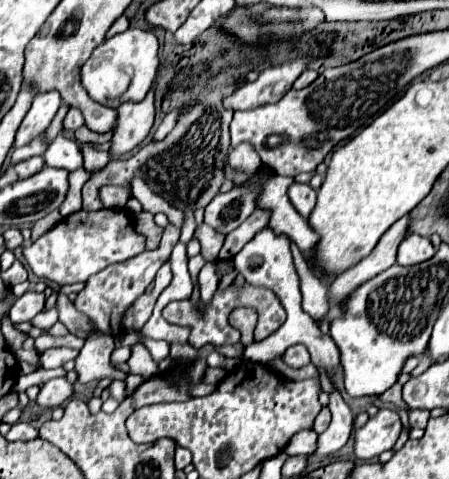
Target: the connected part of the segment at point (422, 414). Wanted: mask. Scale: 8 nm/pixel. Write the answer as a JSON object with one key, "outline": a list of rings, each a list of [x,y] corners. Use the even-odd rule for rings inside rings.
{"outline":[[[410,411],[408,413],[408,419],[410,419],[410,425],[412,427],[420,427],[420,429],[426,429],[426,423],[430,419],[430,413],[428,411]]]}

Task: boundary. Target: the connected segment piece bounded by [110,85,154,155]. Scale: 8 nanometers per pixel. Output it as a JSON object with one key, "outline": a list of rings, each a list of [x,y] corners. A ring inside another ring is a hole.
{"outline":[[[154,85],[140,103],[128,101],[118,107],[118,123],[112,135],[110,153],[122,155],[138,147],[146,139],[152,123],[154,123]]]}

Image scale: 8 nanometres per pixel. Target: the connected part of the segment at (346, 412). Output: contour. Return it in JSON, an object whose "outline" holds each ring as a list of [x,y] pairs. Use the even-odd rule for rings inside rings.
{"outline":[[[334,391],[330,395],[330,413],[332,413],[332,423],[328,425],[328,429],[324,433],[318,435],[316,455],[328,455],[328,453],[342,449],[352,435],[354,415],[338,391]]]}

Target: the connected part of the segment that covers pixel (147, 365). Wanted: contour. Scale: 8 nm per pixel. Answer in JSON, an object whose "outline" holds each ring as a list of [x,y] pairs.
{"outline":[[[134,345],[132,347],[132,357],[128,359],[130,371],[142,375],[144,379],[150,379],[154,375],[158,375],[158,365],[154,363],[154,359],[150,357],[148,349],[144,345]]]}

